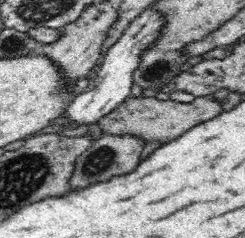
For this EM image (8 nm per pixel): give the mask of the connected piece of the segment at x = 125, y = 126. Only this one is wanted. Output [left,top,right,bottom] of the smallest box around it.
[96,94,222,142]

